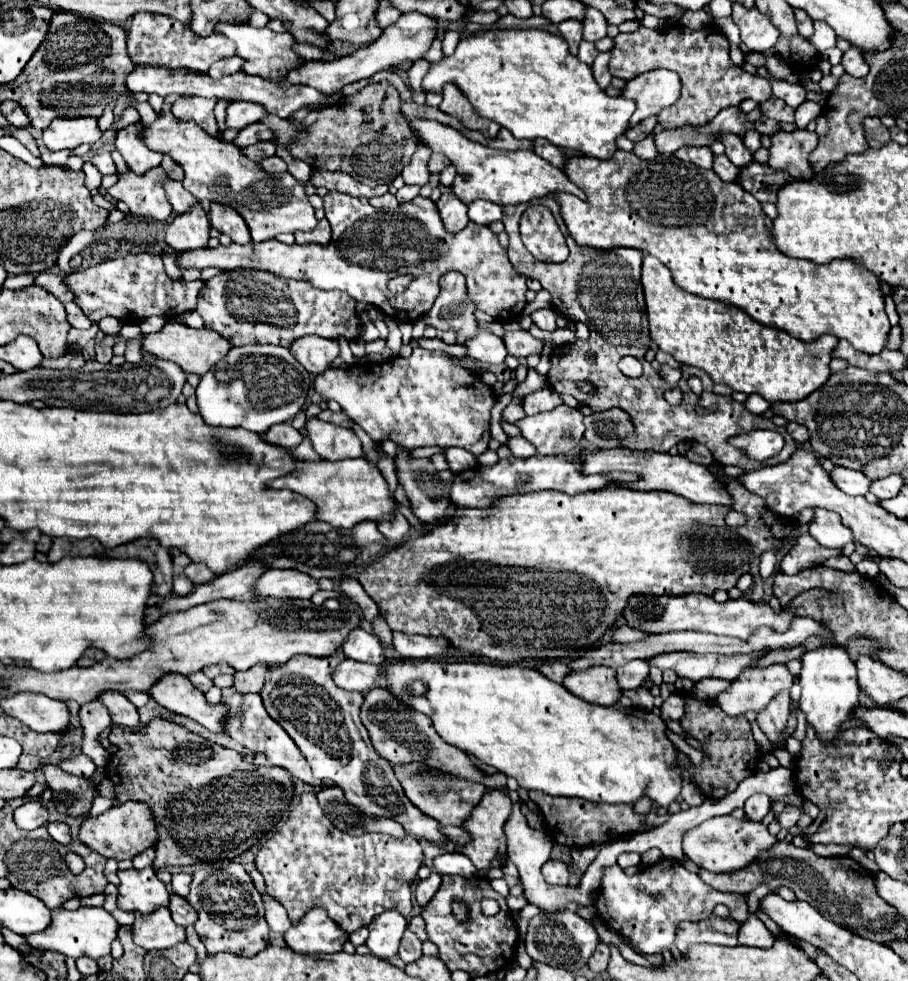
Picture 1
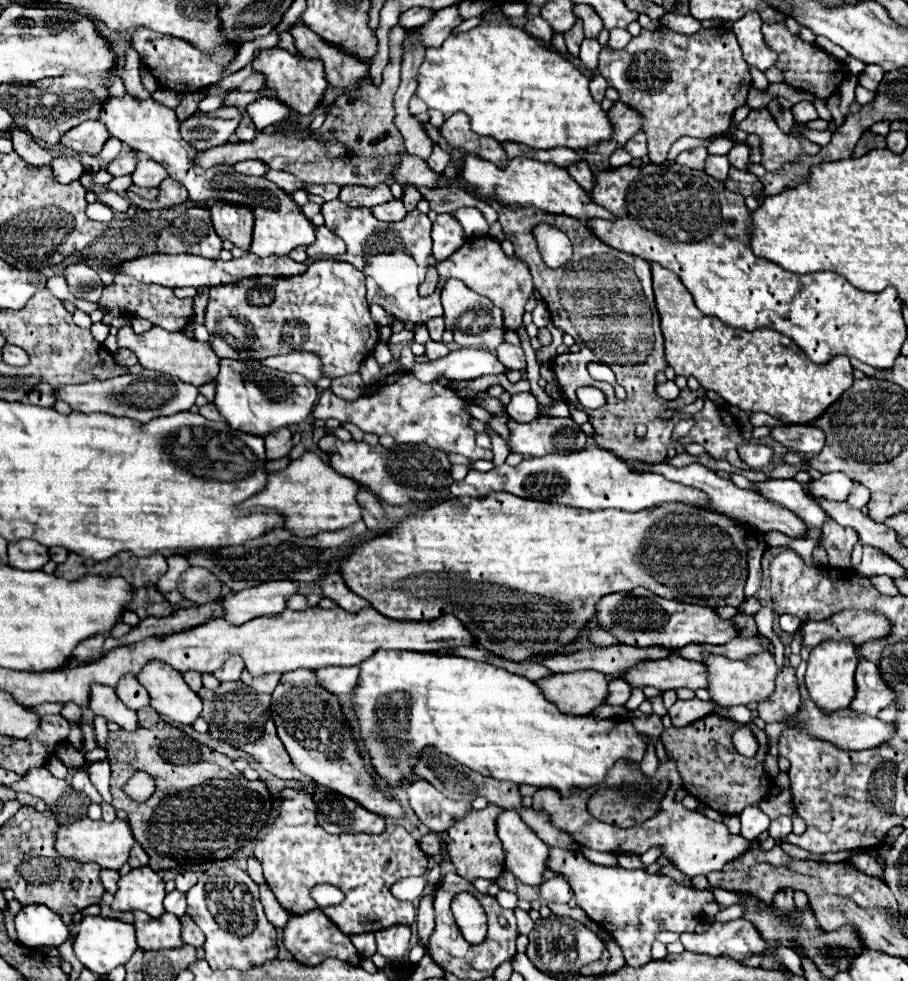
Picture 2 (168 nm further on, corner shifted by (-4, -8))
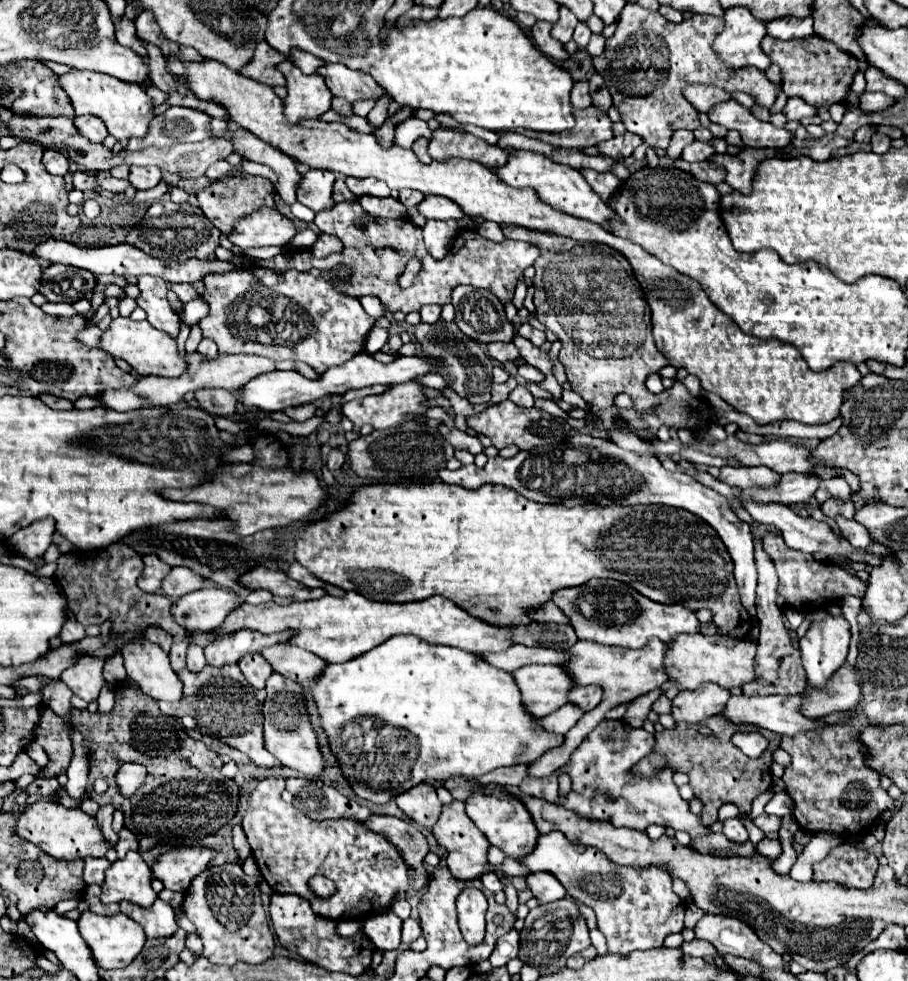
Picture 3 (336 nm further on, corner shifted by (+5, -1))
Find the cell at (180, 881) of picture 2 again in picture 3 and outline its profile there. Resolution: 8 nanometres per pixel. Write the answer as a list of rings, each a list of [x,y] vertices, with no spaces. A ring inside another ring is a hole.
[[[189,847],[173,849],[155,861],[153,875],[161,879],[167,889],[185,891],[191,877],[195,877],[195,873],[201,873],[209,865],[211,855],[213,853],[207,849],[205,853],[201,853],[201,849]]]

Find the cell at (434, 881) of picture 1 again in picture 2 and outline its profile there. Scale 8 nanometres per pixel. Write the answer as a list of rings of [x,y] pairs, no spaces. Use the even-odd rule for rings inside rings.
[[[424,896],[420,900],[418,906],[418,914],[416,914],[416,930],[418,930],[418,938],[422,944],[428,942],[432,930],[434,930],[434,908],[432,908],[434,898],[432,896]]]

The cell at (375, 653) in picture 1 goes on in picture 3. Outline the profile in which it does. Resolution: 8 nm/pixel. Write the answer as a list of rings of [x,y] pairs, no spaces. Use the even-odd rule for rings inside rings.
[[[391,637],[387,639],[383,645],[377,645],[375,649],[363,653],[363,657],[355,657],[347,663],[339,663],[339,665],[327,665],[323,677],[319,677],[315,689],[313,689],[313,697],[315,703],[319,707],[321,719],[323,719],[323,727],[329,735],[329,743],[331,749],[337,753],[339,765],[343,769],[343,775],[351,781],[351,787],[355,791],[355,795],[373,801],[373,803],[387,803],[391,799],[395,799],[401,791],[407,791],[411,787],[415,787],[421,781],[437,781],[441,783],[443,779],[451,777],[451,775],[467,775],[467,777],[481,777],[485,773],[491,773],[497,767],[505,767],[505,765],[529,765],[535,763],[543,753],[547,753],[549,749],[555,749],[559,745],[563,745],[565,737],[559,733],[549,733],[543,729],[543,725],[539,723],[537,717],[533,717],[523,701],[521,701],[521,691],[515,685],[515,679],[511,673],[497,669],[493,665],[489,665],[487,661],[483,661],[477,655],[471,655],[467,651],[459,651],[459,649],[451,649],[447,645],[427,645],[425,641],[419,641],[419,637]]]

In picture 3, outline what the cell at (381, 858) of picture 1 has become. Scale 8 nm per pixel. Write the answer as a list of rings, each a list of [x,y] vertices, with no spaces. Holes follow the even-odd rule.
[[[265,777],[259,781],[257,789],[249,797],[249,809],[243,817],[243,831],[261,877],[269,887],[281,895],[299,895],[307,899],[313,911],[321,917],[371,917],[389,909],[397,893],[407,891],[409,885],[409,865],[397,847],[381,833],[367,829],[361,821],[311,821],[291,803],[281,799],[285,787],[283,777]],[[313,875],[325,875],[335,881],[337,893],[329,899],[313,895],[307,887],[307,881]]]

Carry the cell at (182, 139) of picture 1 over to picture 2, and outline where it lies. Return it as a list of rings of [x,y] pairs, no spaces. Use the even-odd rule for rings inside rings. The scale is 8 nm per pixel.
[[[124,94],[122,98],[108,96],[108,100],[102,104],[100,118],[108,132],[130,146],[136,152],[148,154],[152,160],[162,164],[170,178],[184,184],[184,188],[190,194],[192,202],[214,202],[214,200],[226,200],[226,202],[244,202],[252,208],[256,224],[254,224],[254,240],[250,246],[250,252],[266,258],[266,256],[284,256],[290,254],[290,250],[298,246],[308,246],[314,242],[314,226],[312,222],[300,212],[298,204],[280,190],[274,182],[256,176],[242,176],[234,172],[232,166],[214,166],[210,170],[202,170],[194,164],[194,156],[198,154],[196,148],[192,148],[188,142],[180,138],[180,122],[172,108],[166,108],[158,104],[152,98],[140,100],[130,94]]]

